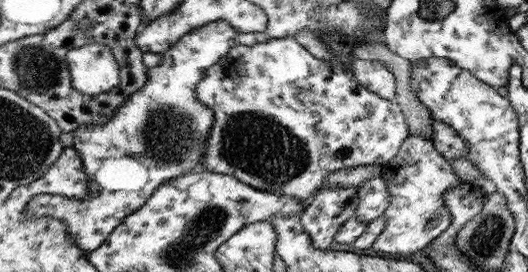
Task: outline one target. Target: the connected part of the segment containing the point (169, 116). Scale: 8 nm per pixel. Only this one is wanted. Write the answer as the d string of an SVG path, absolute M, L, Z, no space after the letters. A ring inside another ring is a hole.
M219 20L209 25L194 29L183 36L177 44L163 53L163 65L147 70L147 82L137 92L129 95L123 106L117 111L116 117L105 124L82 126L74 132L73 148L81 154L85 170L91 182L91 194L85 200L75 200L60 194L39 194L31 200L25 213L29 219L37 217L53 217L65 221L71 227L72 237L83 247L85 256L101 248L110 239L113 231L123 225L125 218L146 204L155 189L172 178L201 170L202 158L207 148L207 138L211 136L214 124L213 111L198 100L195 87L207 76L211 66L230 53L237 45L253 46L266 42L269 37L265 32L238 33L234 26ZM107 158L123 158L123 170L101 166Z

